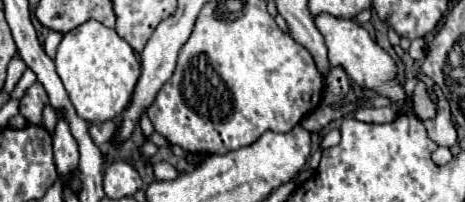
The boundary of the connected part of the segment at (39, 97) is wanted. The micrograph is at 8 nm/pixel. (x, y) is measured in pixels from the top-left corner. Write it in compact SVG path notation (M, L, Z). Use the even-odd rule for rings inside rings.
M33 84L25 90L25 94L19 98L19 114L35 126L43 126L43 108L49 106L49 96L45 96L45 88L41 84Z

